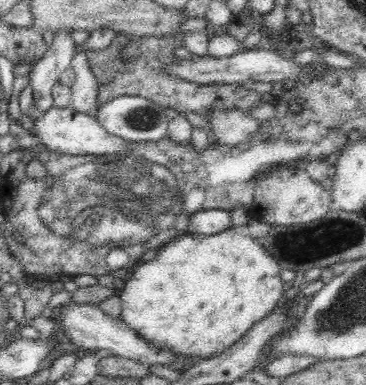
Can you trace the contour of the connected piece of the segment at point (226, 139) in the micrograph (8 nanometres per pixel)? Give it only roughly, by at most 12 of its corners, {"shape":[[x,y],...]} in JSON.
{"shape":[[241,110],[211,114],[219,144],[246,143],[260,127]]}

